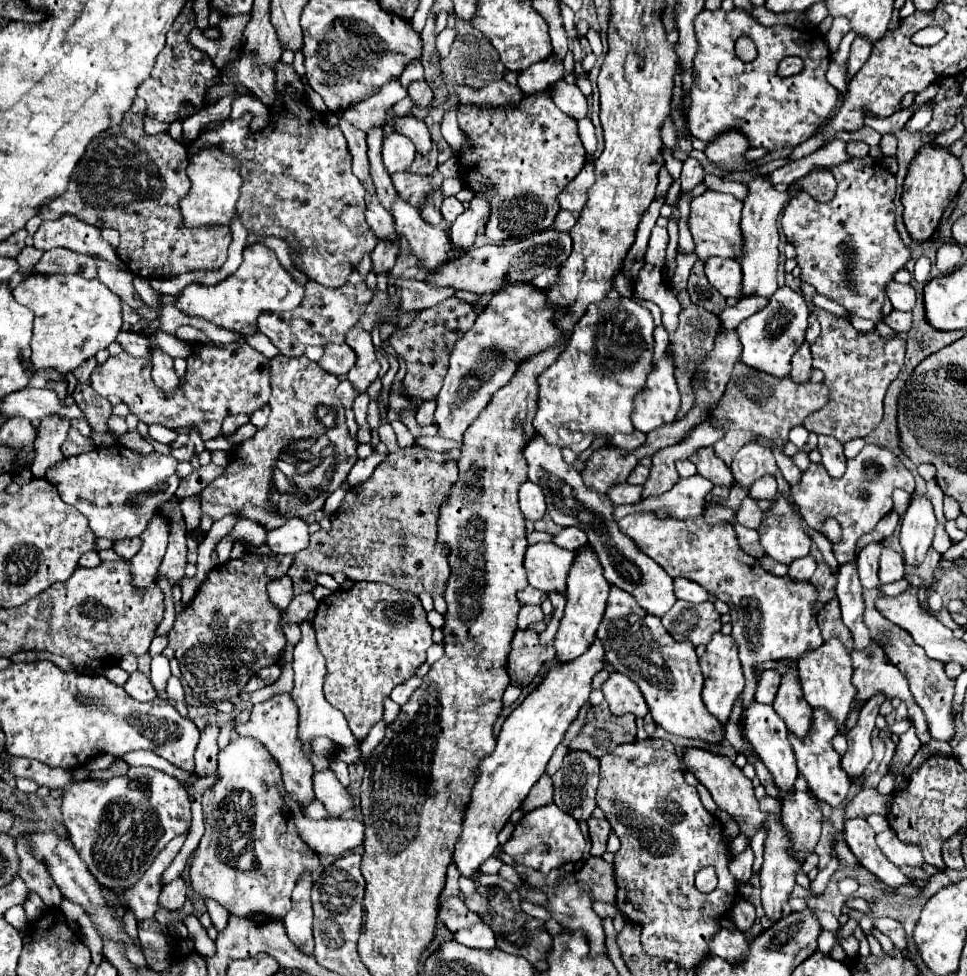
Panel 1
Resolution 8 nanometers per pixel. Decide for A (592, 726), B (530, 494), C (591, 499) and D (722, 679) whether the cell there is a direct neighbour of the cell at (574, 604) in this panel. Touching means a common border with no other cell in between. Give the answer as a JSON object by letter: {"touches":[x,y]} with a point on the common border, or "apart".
{"A":"apart","B":"apart","C":{"touches":[600,563]},"D":"apart"}

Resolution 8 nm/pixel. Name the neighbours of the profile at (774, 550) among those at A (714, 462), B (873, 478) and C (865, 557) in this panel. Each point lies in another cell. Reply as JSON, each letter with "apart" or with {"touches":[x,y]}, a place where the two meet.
{"A":"apart","B":{"touches":[800,511]},"C":"apart"}

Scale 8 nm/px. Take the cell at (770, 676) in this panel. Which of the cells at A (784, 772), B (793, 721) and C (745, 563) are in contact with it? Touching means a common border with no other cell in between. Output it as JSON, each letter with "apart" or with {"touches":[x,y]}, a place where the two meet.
{"A":{"touches":[763,703]},"B":{"touches":[778,688]},"C":{"touches":[758,686]}}

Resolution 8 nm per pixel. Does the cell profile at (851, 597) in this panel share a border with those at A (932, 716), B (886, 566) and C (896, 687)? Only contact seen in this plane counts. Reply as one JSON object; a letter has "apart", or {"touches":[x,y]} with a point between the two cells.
{"A":{"touches":[862,615]},"B":"apart","C":{"touches":[864,646]}}

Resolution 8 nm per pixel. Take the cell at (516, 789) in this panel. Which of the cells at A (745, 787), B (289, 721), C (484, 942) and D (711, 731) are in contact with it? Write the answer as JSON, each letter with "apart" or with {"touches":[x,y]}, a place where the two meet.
{"A":"apart","B":"apart","C":"apart","D":{"touches":[603,647]}}

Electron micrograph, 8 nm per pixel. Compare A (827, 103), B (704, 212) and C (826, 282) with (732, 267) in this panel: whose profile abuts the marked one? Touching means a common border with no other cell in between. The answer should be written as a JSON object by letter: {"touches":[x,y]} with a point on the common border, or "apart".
{"A":"apart","B":{"touches":[721,257]},"C":"apart"}

